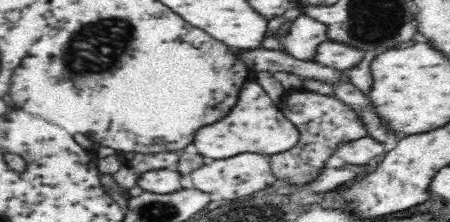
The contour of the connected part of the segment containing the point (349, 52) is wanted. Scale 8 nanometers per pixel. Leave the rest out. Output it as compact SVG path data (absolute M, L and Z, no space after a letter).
M327 39L316 47L316 55L310 60L332 69L348 71L356 68L356 65L362 61L364 53L365 51L360 48Z

